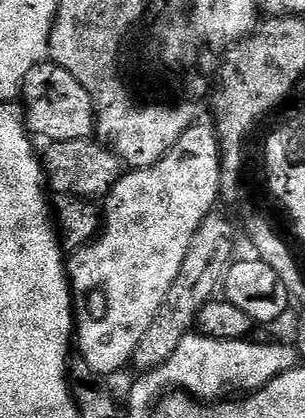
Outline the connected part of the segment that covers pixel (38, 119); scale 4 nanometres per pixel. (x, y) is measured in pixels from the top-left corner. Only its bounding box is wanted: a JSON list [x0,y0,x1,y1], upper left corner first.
[22,62,98,143]

